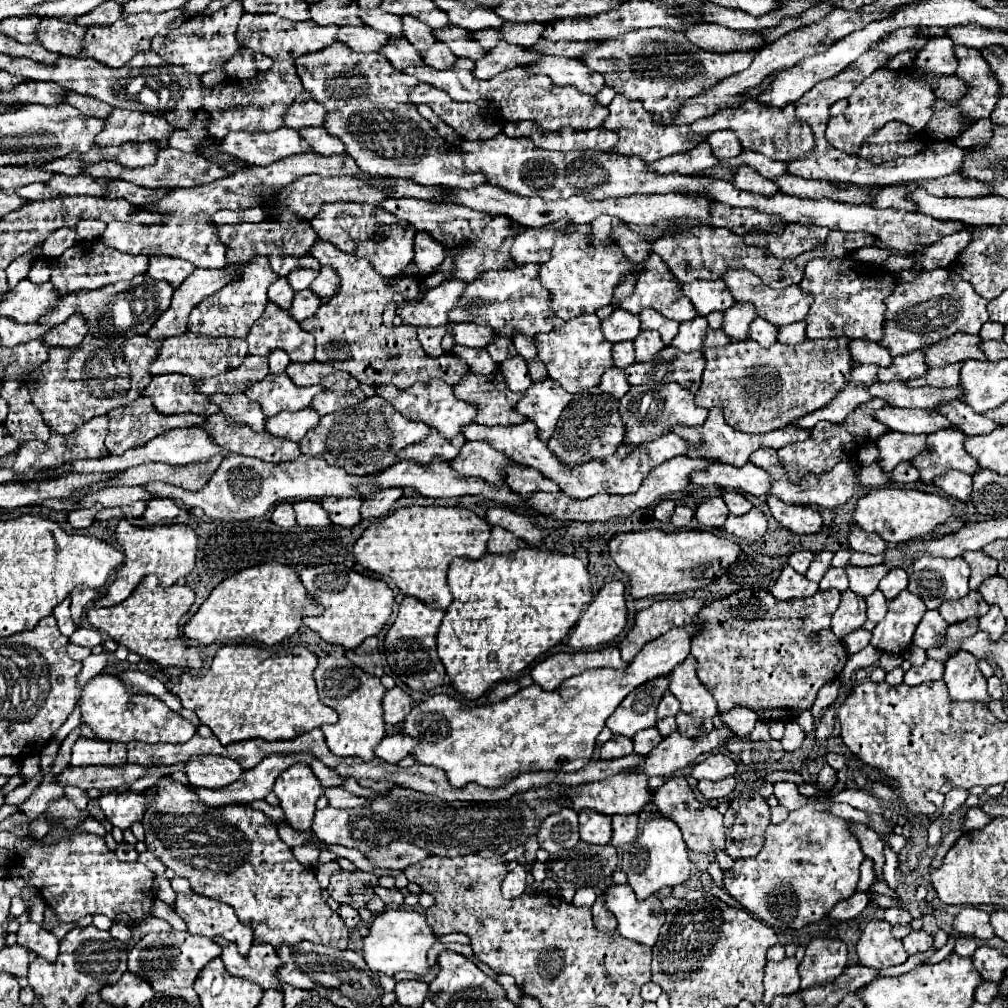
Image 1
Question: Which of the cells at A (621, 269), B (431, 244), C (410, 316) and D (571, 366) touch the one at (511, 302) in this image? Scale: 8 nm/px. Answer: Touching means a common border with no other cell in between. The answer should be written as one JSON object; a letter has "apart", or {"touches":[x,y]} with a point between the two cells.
{"A":{"touches":[548,291]},"B":"apart","C":{"touches":[457,303]},"D":{"touches":[547,331]}}

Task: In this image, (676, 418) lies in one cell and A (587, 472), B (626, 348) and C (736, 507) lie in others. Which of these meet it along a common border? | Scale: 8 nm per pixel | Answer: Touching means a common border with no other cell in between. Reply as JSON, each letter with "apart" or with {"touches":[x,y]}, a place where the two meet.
{"A":{"touches":[646,442]},"B":"apart","C":"apart"}

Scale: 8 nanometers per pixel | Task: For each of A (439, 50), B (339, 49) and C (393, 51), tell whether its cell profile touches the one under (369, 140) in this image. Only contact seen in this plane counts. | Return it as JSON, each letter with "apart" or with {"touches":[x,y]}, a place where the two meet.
{"A":"apart","B":{"touches":[386,107]},"C":"apart"}

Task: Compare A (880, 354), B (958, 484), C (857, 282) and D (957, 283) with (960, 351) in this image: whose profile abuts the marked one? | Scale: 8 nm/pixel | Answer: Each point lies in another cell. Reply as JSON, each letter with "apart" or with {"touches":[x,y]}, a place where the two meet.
{"A":"apart","B":"apart","C":"apart","D":{"touches":[951,336]}}

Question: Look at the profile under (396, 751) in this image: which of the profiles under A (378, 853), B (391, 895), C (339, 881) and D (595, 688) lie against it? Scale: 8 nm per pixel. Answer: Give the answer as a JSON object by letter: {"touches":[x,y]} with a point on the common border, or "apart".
{"A":"apart","B":"apart","C":"apart","D":{"touches":[414,737]}}

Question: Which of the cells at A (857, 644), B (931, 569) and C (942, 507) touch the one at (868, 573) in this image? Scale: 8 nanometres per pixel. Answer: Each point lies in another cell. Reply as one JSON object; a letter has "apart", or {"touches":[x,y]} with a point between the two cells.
{"A":"apart","B":"apart","C":"apart"}

